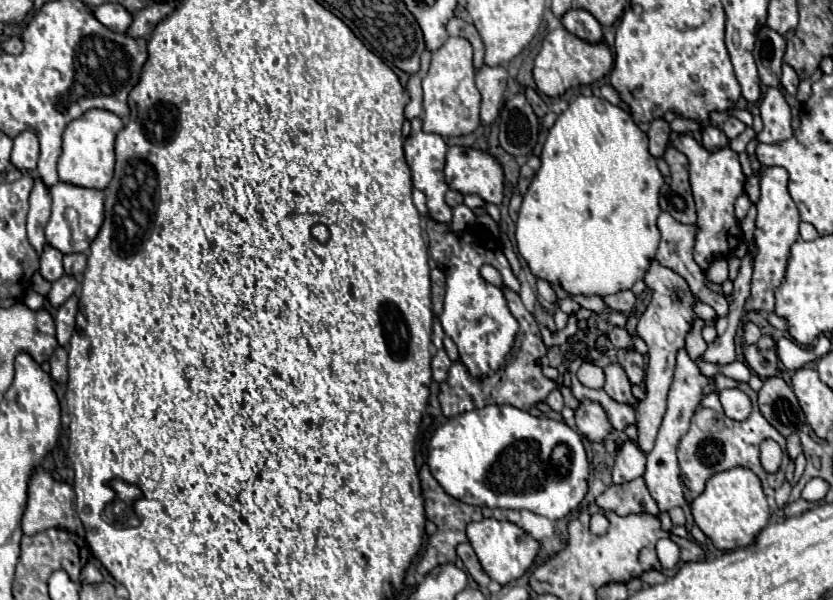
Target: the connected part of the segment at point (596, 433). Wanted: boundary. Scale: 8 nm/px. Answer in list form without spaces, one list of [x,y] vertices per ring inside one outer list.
[[[582,401],[576,415],[576,427],[590,439],[590,441],[604,441],[604,437],[610,433],[612,425],[604,413],[604,409],[596,401]]]

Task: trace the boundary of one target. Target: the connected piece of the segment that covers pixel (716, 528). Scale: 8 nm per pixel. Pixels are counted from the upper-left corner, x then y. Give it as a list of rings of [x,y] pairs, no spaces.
[[[734,467],[712,475],[706,481],[706,489],[690,503],[690,509],[696,525],[714,543],[714,547],[722,551],[750,545],[756,531],[760,531],[772,515],[758,475],[746,467]]]

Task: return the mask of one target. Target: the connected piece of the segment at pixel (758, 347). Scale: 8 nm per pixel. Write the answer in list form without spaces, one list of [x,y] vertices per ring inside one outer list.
[[[764,335],[754,345],[748,345],[746,341],[742,341],[742,351],[744,351],[744,357],[754,373],[758,373],[764,379],[776,375],[778,355],[776,355],[776,343],[772,341],[772,337]]]

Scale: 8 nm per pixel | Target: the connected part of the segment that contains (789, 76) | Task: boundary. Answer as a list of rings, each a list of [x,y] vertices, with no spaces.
[[[784,63],[782,65],[782,87],[790,93],[790,95],[796,95],[796,87],[798,87],[798,75],[796,75],[796,71],[788,65],[788,63]]]

